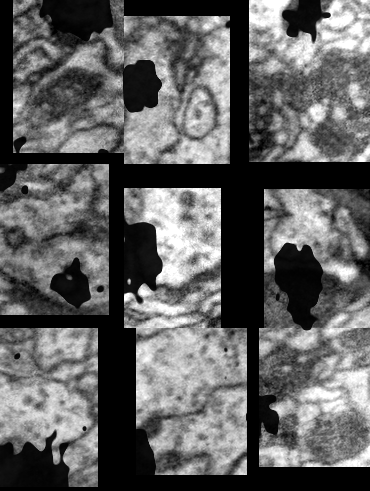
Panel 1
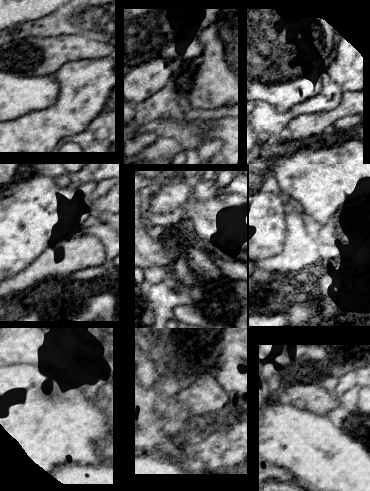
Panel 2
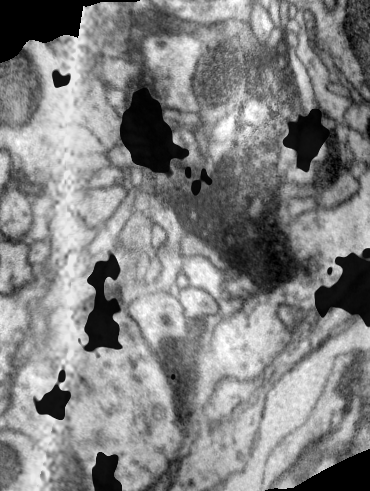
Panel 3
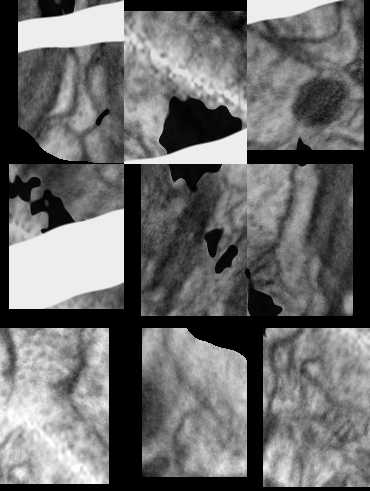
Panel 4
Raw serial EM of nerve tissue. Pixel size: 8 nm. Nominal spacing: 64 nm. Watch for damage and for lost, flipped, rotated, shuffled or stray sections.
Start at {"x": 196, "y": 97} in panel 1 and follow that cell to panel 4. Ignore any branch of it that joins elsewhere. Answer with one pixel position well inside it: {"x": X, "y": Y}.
{"x": 136, "y": 81}

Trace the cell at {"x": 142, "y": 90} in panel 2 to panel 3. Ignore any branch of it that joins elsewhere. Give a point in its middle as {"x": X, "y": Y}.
{"x": 13, "y": 219}

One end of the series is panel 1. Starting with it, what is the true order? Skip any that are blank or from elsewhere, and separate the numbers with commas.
1, 4, 2, 3

